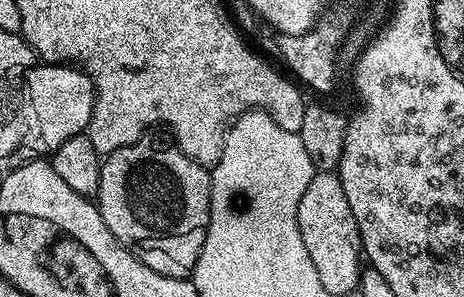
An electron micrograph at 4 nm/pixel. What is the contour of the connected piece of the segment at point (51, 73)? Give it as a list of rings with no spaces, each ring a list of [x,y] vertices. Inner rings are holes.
[[[35,63],[24,70],[25,89],[29,97],[28,108],[37,113],[43,137],[57,148],[64,141],[82,134],[93,115],[96,91],[88,74],[82,68],[64,64]]]

